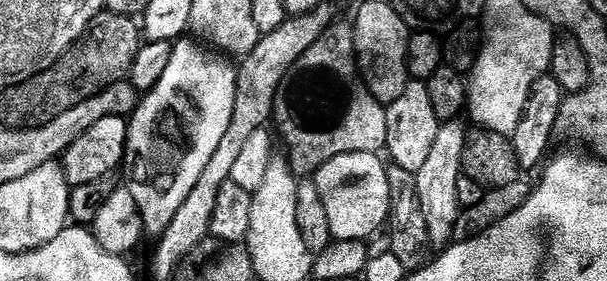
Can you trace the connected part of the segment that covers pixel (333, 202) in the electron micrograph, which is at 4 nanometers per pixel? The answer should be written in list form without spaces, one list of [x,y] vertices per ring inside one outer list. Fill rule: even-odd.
[[[341,154],[328,160],[313,175],[314,187],[324,200],[324,212],[328,216],[328,228],[333,241],[373,239],[378,229],[387,225],[390,216],[390,189],[386,166],[378,154]]]

